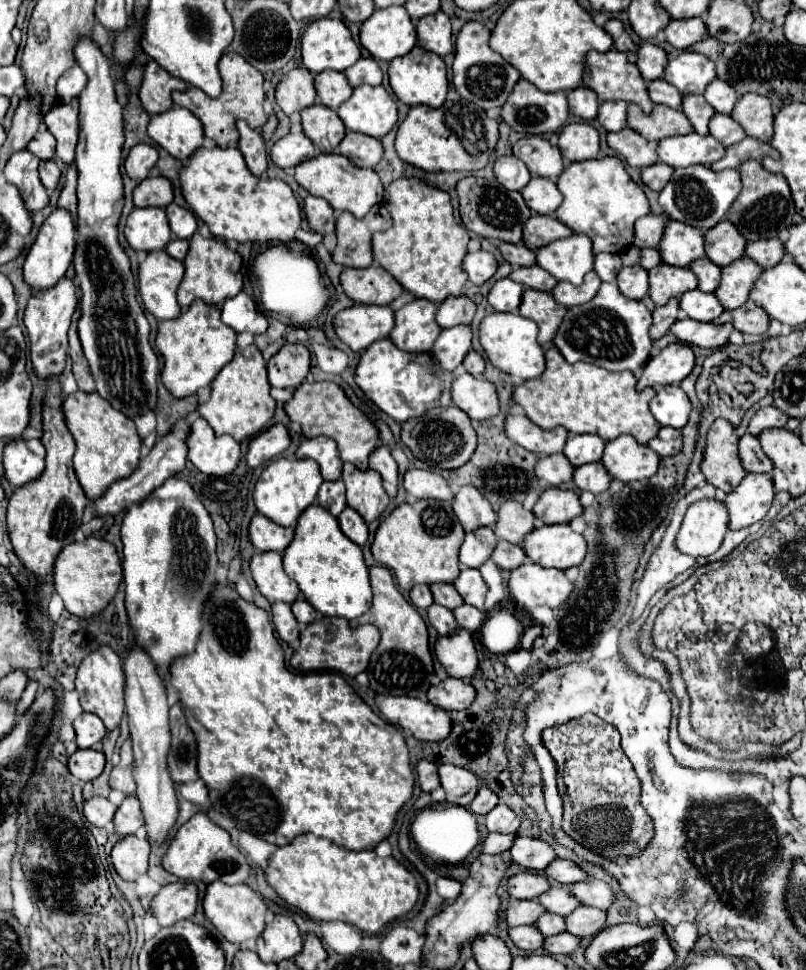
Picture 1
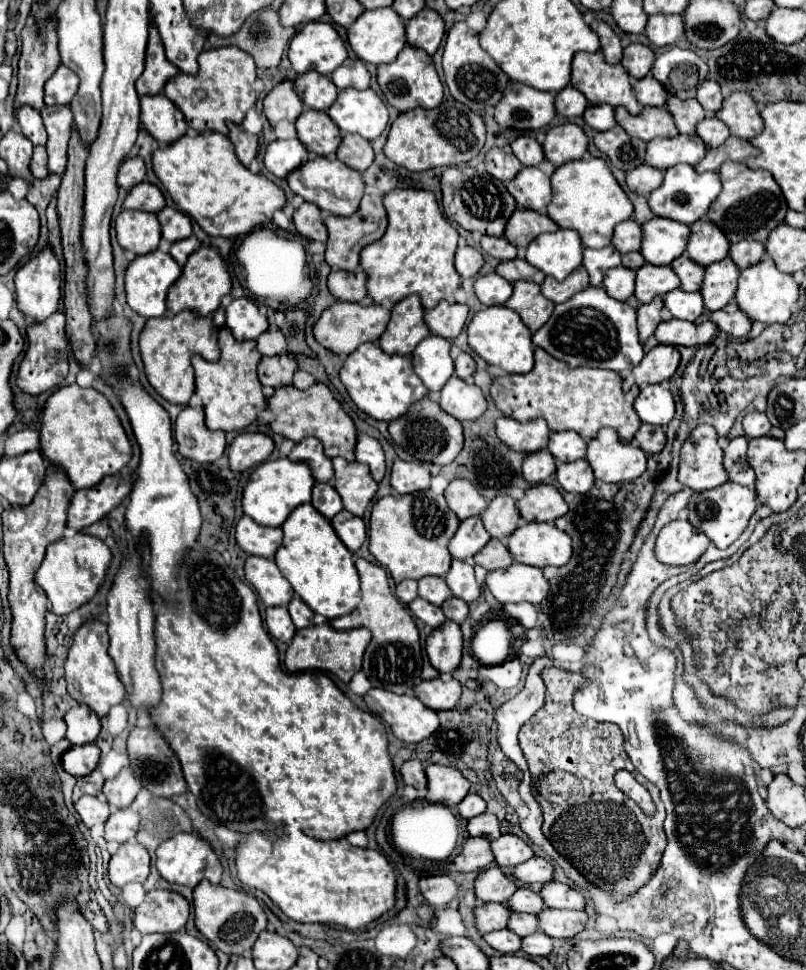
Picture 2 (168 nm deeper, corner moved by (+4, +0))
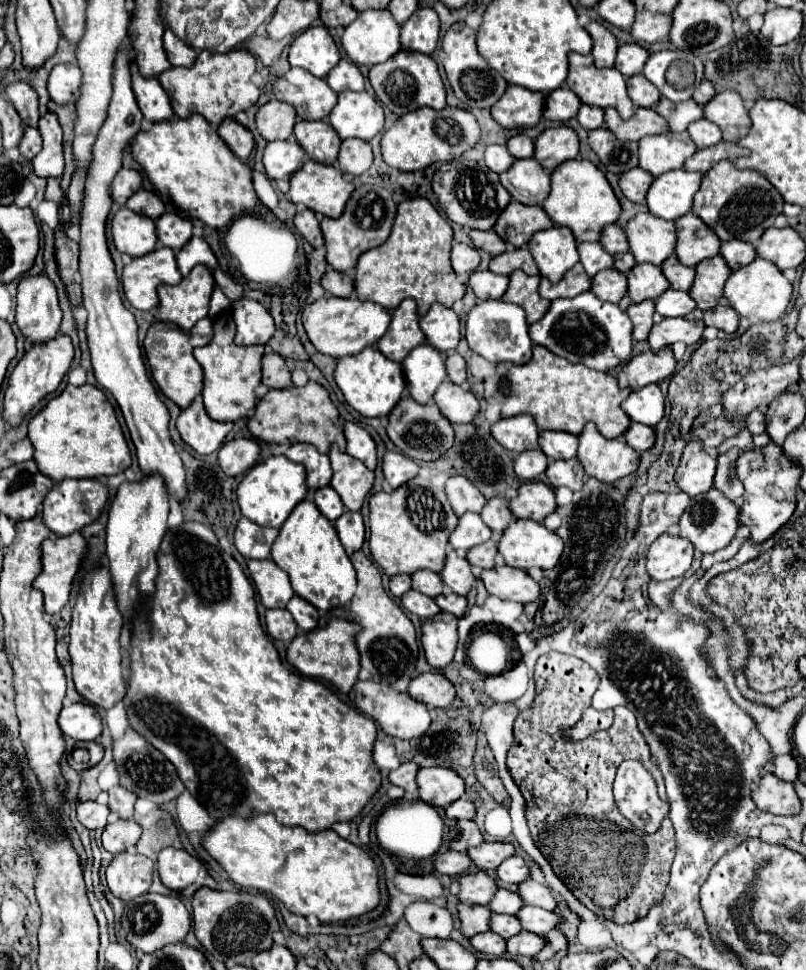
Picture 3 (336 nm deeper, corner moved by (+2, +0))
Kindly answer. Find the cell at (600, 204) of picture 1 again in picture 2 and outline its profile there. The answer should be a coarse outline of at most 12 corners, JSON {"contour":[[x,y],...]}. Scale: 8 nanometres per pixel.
{"contour":[[600,157],[560,165],[548,215],[602,249],[634,205]]}

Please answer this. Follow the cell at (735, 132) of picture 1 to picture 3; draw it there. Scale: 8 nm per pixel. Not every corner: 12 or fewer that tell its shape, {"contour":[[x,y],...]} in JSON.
{"contour":[[708,119],[688,125],[688,135],[698,149],[722,139],[720,127]]}

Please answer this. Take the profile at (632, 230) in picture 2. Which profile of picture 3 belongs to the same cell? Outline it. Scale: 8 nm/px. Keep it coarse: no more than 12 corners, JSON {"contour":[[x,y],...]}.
{"contour":[[618,225],[602,229],[600,245],[610,255],[628,251]]}

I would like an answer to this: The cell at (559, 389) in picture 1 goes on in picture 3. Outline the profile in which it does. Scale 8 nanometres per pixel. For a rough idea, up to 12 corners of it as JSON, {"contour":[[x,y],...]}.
{"contour":[[540,345],[498,363],[484,401],[542,431],[606,439],[630,425],[612,375]]}

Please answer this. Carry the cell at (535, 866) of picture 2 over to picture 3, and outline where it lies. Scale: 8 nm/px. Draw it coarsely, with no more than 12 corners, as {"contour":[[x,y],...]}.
{"contour":[[522,857],[504,859],[496,877],[504,883],[522,883],[528,867]]}

